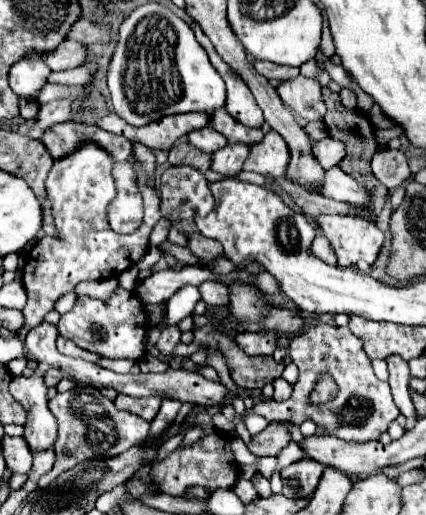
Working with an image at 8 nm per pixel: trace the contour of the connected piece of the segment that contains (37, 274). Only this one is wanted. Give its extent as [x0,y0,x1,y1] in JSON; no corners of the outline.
[23,142,161,328]

